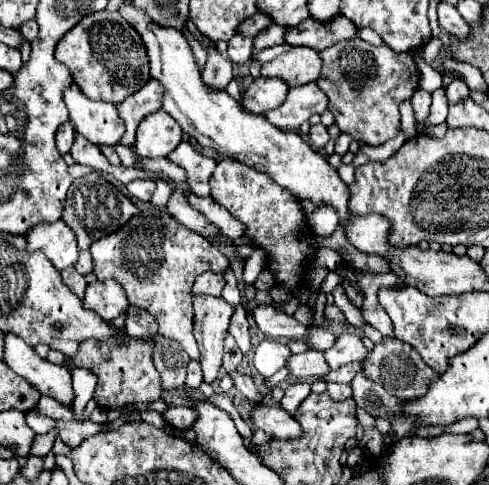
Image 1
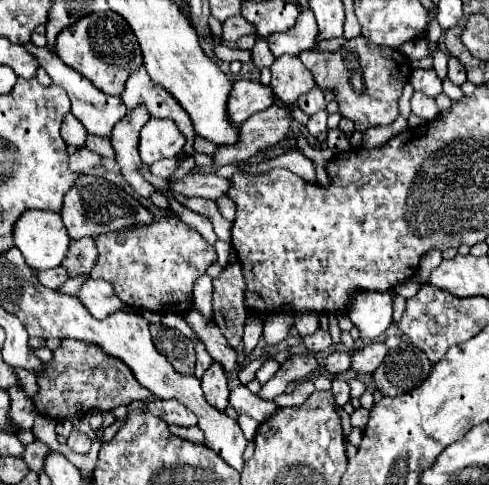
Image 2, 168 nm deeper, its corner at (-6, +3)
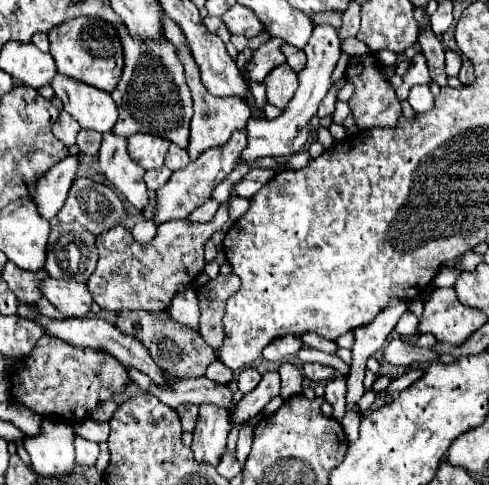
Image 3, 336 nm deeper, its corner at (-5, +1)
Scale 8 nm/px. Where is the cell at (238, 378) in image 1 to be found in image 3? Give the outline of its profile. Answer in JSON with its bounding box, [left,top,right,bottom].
[169,285,199,329]

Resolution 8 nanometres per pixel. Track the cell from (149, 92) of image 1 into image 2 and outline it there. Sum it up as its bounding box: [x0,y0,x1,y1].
[110,105,156,199]

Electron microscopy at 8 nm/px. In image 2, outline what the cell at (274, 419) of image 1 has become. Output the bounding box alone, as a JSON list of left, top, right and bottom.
[230,385,278,423]

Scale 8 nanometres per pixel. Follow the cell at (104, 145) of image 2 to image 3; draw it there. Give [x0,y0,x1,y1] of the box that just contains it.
[77,129,101,155]

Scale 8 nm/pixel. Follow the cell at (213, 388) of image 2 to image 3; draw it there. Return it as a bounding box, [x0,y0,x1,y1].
[193,405,231,467]

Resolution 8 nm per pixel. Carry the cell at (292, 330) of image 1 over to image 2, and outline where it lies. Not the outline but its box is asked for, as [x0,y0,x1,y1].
[294,313,318,335]

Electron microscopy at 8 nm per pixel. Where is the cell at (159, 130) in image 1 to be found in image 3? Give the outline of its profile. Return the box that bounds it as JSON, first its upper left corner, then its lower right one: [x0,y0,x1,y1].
[127,133,171,171]

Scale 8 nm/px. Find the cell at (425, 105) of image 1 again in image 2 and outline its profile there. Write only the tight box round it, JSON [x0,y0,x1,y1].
[410,69,442,99]

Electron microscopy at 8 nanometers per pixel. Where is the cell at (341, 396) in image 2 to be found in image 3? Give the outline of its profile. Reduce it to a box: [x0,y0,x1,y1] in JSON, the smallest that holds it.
[325,377,347,421]

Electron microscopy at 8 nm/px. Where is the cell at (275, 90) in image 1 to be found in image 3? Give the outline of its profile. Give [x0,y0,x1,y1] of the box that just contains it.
[177,45,251,161]

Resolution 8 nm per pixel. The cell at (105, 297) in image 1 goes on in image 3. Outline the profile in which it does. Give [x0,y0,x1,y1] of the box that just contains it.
[41,277,93,317]

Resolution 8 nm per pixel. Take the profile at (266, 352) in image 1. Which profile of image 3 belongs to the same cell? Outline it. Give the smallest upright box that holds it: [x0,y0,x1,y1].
[237,367,261,393]

